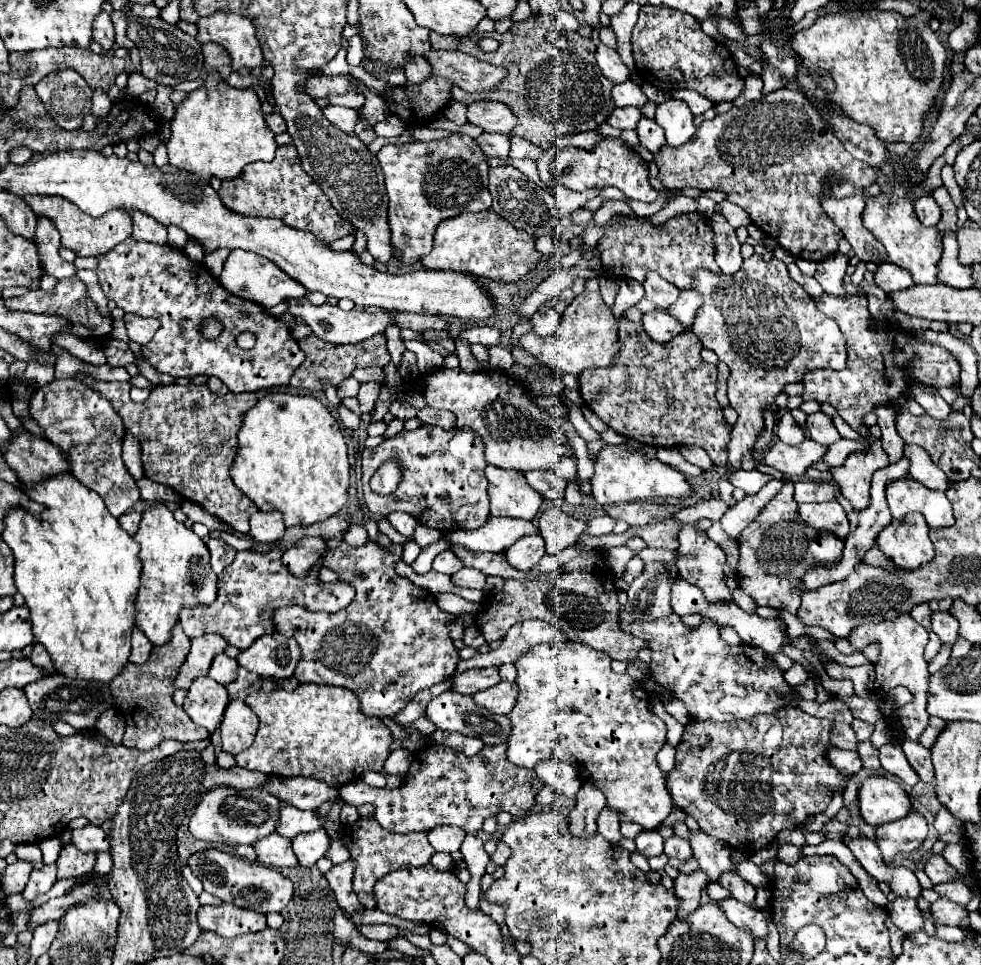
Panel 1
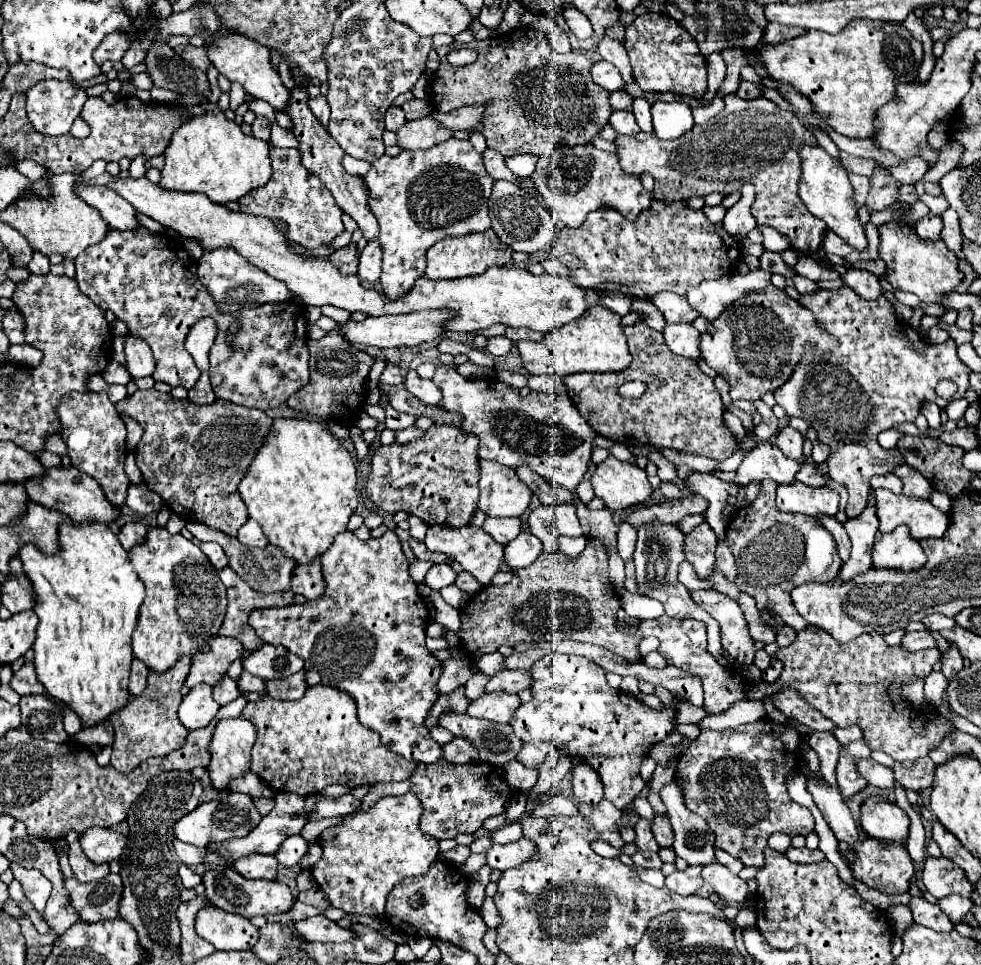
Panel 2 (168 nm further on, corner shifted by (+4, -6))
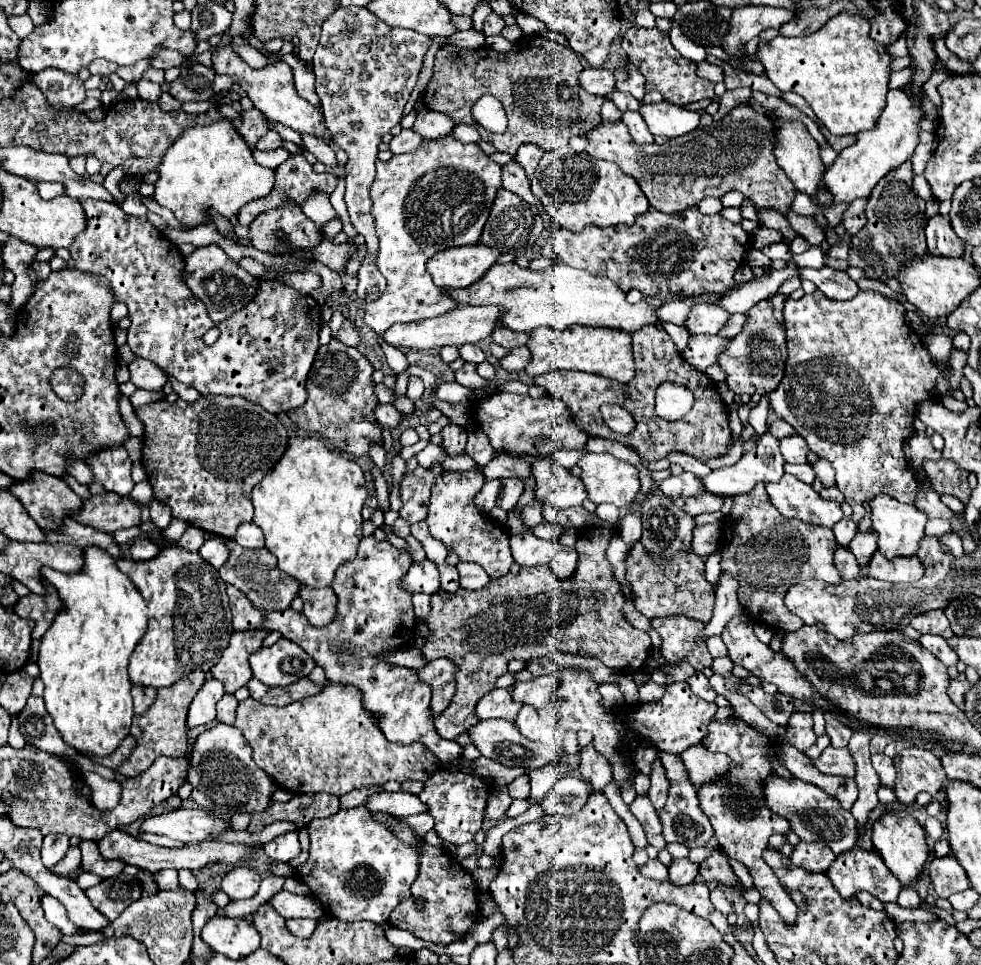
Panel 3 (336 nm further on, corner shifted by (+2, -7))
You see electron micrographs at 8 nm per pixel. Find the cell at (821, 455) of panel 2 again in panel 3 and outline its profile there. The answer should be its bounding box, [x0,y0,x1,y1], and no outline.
[812,458,834,486]

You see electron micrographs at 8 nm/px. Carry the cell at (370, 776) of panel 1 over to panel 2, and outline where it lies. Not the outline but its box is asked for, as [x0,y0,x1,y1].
[310,793,438,917]

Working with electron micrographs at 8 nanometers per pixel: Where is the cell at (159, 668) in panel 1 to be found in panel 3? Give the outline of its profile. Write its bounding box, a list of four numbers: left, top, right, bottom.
[116,670,204,778]

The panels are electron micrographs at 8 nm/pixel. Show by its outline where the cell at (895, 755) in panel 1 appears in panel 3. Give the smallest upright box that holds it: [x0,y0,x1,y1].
[814,746,856,778]

